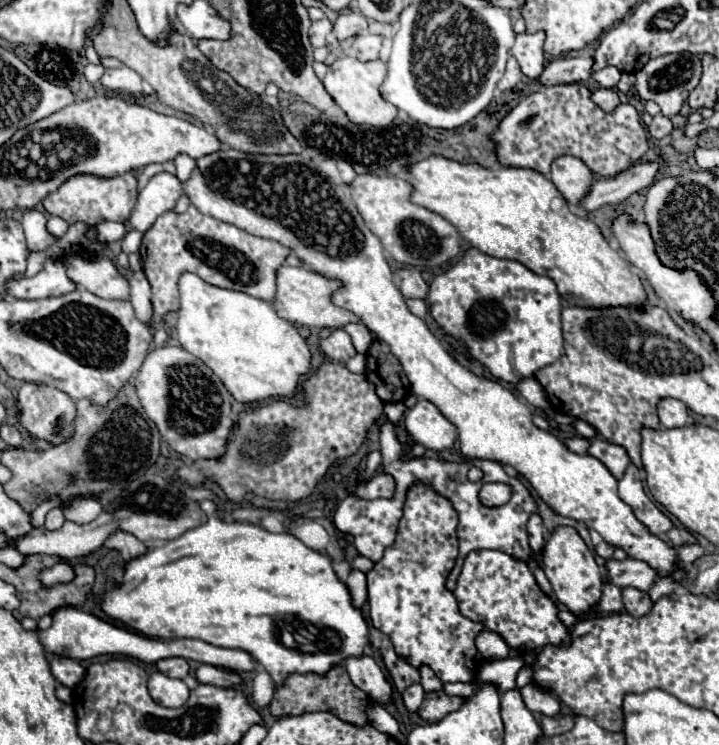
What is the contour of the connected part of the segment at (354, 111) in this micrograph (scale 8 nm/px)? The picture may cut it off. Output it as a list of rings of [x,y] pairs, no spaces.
[[[340,58],[336,60],[324,82],[324,88],[328,90],[328,94],[336,100],[336,104],[348,114],[348,118],[356,124],[370,124],[370,126],[388,126],[392,124],[392,120],[398,114],[398,108],[390,102],[386,102],[380,96],[380,86],[386,78],[386,64],[382,60],[370,60],[370,62],[360,62],[356,58]]]

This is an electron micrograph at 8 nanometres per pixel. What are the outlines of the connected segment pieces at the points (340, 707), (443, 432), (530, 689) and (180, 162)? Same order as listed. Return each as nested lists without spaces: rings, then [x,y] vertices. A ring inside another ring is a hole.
[[[336,666],[326,676],[316,676],[316,674],[288,676],[286,684],[282,688],[276,688],[274,698],[270,702],[270,712],[272,712],[272,716],[296,716],[296,714],[322,710],[322,712],[332,712],[346,722],[364,726],[368,722],[368,718],[366,718],[368,704],[370,704],[370,696],[350,682],[350,676],[346,674],[344,666]]]
[[[418,400],[414,408],[406,410],[404,426],[408,434],[428,450],[448,450],[456,442],[456,426],[428,400]]]
[[[534,684],[524,686],[524,688],[520,690],[520,694],[522,694],[526,706],[528,706],[532,712],[540,712],[540,714],[546,714],[546,716],[556,716],[556,714],[560,712],[560,702],[558,702],[552,694],[540,690],[540,688],[534,686]]]
[[[178,154],[178,158],[174,158],[174,166],[176,166],[176,174],[180,180],[188,180],[190,172],[194,170],[196,162],[188,156],[188,154]]]

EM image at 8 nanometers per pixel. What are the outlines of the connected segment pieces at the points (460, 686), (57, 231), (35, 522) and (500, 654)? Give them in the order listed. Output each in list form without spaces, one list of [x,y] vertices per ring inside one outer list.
[[[456,682],[456,684],[444,684],[442,690],[448,694],[448,696],[470,696],[476,692],[476,684],[464,684],[464,682]]]
[[[50,216],[48,218],[48,232],[50,234],[54,234],[56,238],[60,238],[60,236],[66,234],[66,230],[68,230],[68,222],[66,220],[62,220],[58,216]]]
[[[50,498],[50,500],[42,502],[42,504],[32,512],[32,526],[34,526],[34,528],[42,528],[42,526],[44,526],[46,512],[52,510],[52,508],[58,508],[58,506],[60,506],[60,500],[58,500],[58,498]]]
[[[482,630],[482,634],[478,634],[476,646],[478,646],[478,658],[486,662],[502,660],[508,656],[506,642],[496,632],[490,632],[490,630]]]

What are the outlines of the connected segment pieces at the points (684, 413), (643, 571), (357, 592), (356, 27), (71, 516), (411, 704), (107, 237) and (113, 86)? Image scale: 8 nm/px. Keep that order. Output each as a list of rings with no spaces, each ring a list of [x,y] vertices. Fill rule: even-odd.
[[[662,398],[658,402],[658,416],[660,416],[660,424],[664,428],[678,428],[678,426],[686,426],[690,422],[688,408],[684,406],[684,402],[680,402],[676,398]]]
[[[626,558],[626,560],[606,560],[606,582],[614,582],[618,588],[638,588],[648,590],[656,580],[656,570],[652,570],[646,562]]]
[[[352,570],[350,576],[348,576],[348,580],[346,580],[346,586],[352,592],[354,606],[360,608],[366,602],[366,574],[360,572],[360,570]]]
[[[346,10],[338,16],[338,20],[334,22],[334,34],[336,38],[342,42],[346,38],[352,38],[356,34],[362,34],[368,30],[368,18],[362,16],[360,12],[352,12]]]
[[[74,498],[68,506],[62,508],[62,512],[66,520],[76,524],[86,524],[92,522],[102,512],[102,506],[96,498]]]
[[[412,684],[402,693],[402,699],[405,706],[408,706],[410,712],[416,712],[424,700],[425,692],[420,684]]]
[[[100,222],[96,228],[98,228],[98,238],[108,242],[108,244],[116,242],[116,240],[122,240],[124,234],[126,234],[124,226],[118,224],[118,222]]]
[[[122,66],[122,68],[116,68],[116,70],[106,70],[106,74],[102,76],[100,80],[108,90],[114,90],[114,92],[124,92],[124,94],[142,94],[142,78]]]

